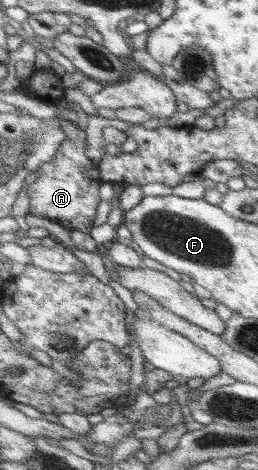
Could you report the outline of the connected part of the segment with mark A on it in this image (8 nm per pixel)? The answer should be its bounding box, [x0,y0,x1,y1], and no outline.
[27,120,101,235]

